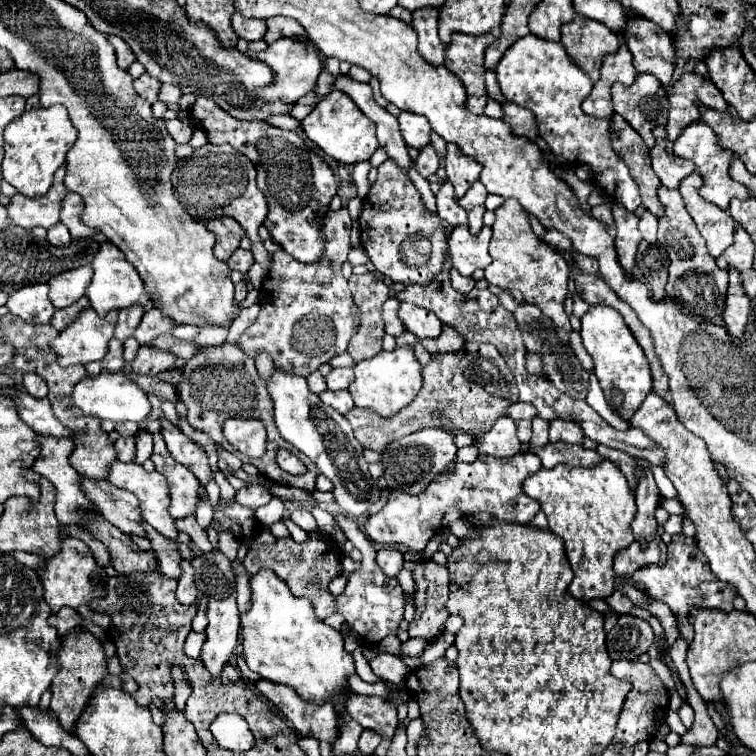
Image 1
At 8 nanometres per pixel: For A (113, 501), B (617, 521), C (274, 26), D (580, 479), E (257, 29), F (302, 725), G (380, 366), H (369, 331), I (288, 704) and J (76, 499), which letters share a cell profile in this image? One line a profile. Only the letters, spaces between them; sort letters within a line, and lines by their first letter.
A
B D
C
E
F I
G
H
J

